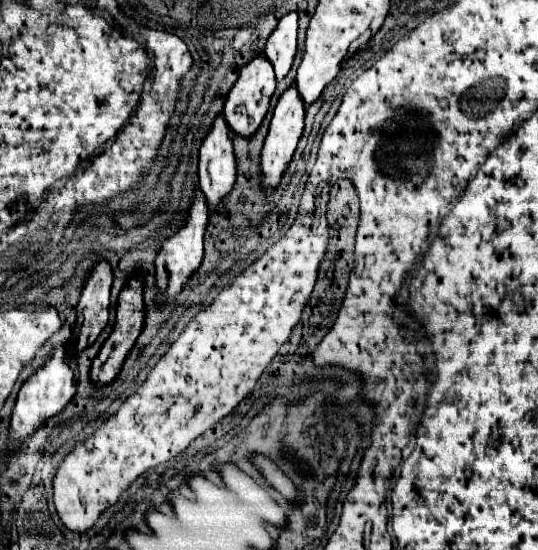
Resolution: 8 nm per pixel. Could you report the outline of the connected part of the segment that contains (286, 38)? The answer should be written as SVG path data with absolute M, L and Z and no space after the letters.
M291 11L279 19L277 29L267 39L265 57L271 61L277 81L283 79L293 65L297 49L297 25L299 25L299 13Z

